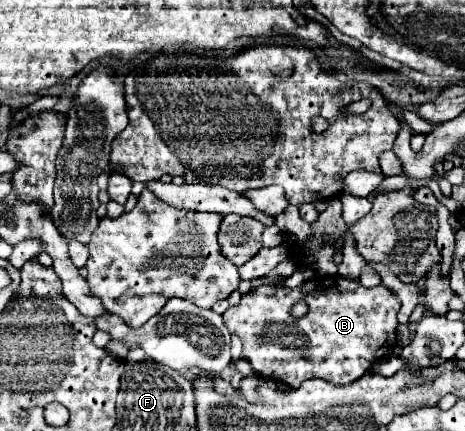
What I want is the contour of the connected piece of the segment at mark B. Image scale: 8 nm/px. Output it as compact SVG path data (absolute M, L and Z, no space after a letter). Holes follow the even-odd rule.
M336 274L306 280L292 290L260 286L252 294L244 294L238 306L224 312L224 324L242 338L242 356L250 360L260 378L280 382L280 376L292 376L292 384L302 384L308 377L325 376L333 384L350 384L396 348L398 310L398 296L386 286L364 288L358 280ZM298 300L308 304L308 312L302 318L292 318L290 310Z

